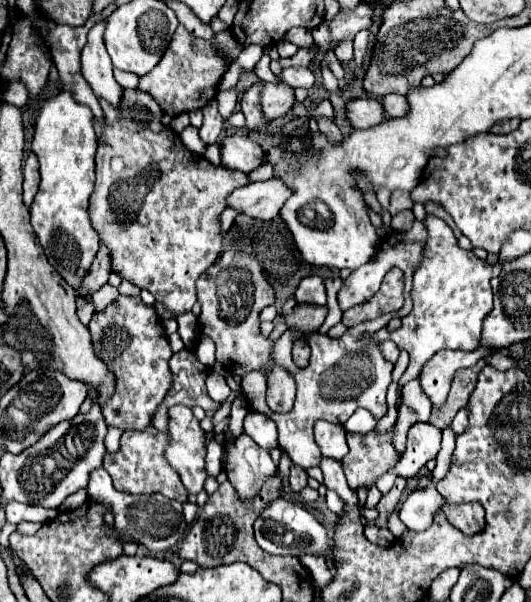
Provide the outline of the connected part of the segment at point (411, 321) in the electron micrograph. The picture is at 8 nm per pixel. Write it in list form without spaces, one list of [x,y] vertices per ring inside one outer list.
[[[425,215],[423,221],[429,237],[423,247],[423,259],[413,273],[413,309],[401,319],[401,327],[395,331],[381,329],[375,333],[377,341],[393,341],[399,347],[407,349],[411,361],[403,377],[399,379],[399,389],[419,377],[423,365],[441,349],[463,349],[475,351],[479,347],[479,337],[483,331],[483,319],[493,309],[493,293],[489,281],[501,273],[501,263],[489,265],[479,259],[473,251],[465,251],[457,245],[457,237],[451,227],[435,217]]]

